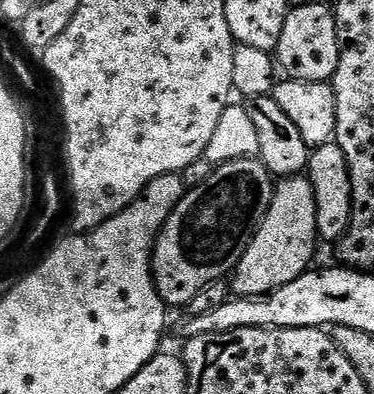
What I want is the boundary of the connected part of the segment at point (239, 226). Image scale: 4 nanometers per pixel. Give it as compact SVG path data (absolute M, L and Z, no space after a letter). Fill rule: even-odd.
M260 157L231 160L227 164L216 167L203 180L203 184L186 189L183 200L171 212L165 226L157 236L153 247L153 282L166 307L188 307L190 300L199 296L203 288L212 282L220 282L236 270L243 252L247 252L247 244L255 236L259 224L267 216L269 205L275 189L274 175L263 165Z

